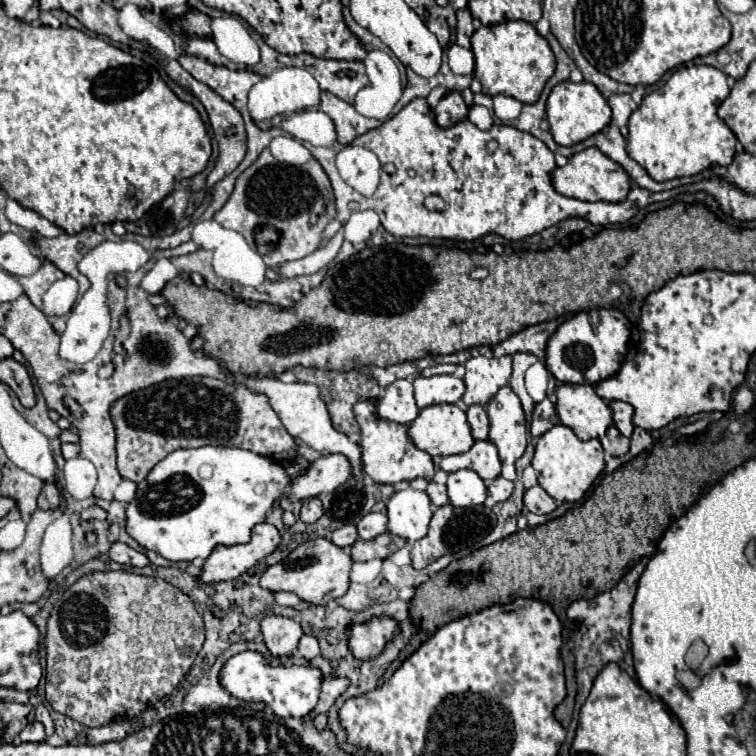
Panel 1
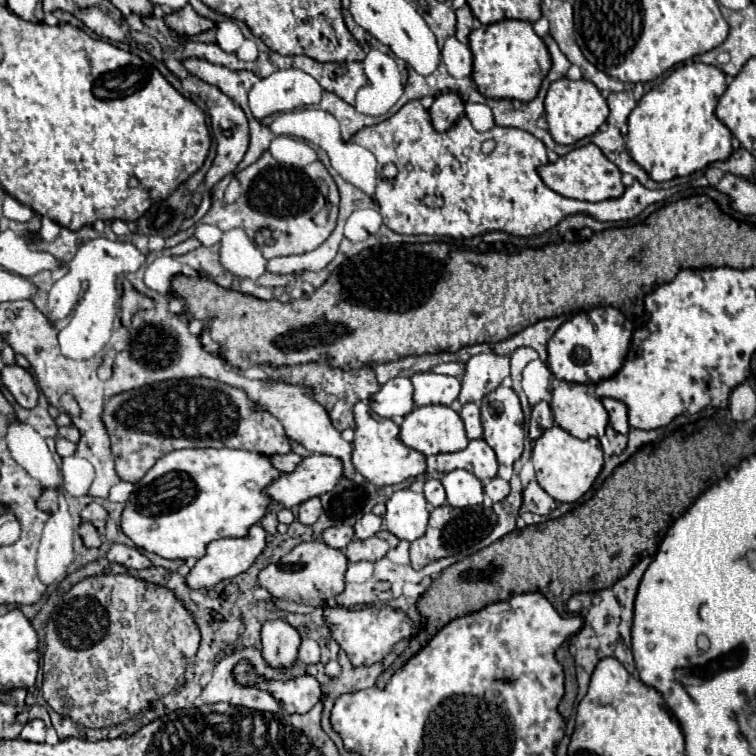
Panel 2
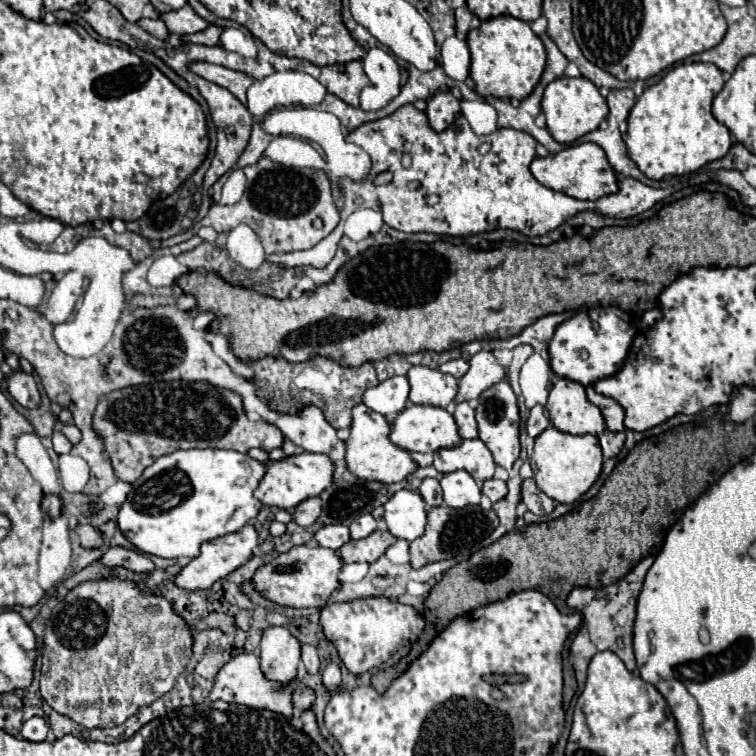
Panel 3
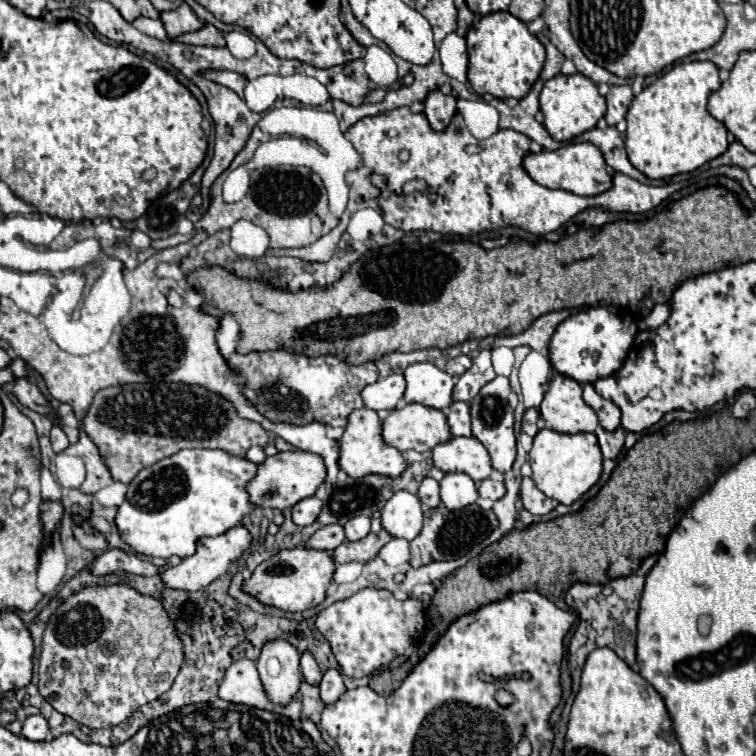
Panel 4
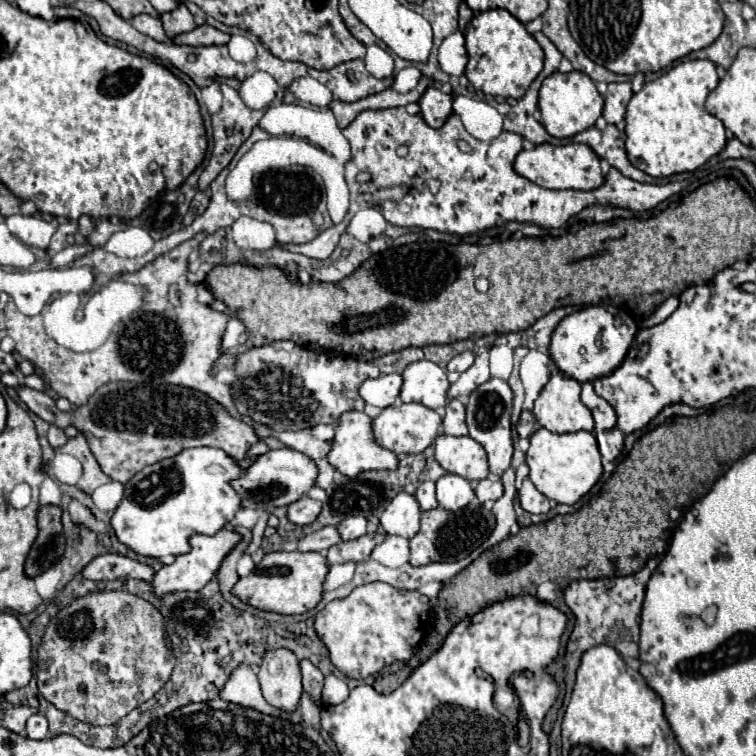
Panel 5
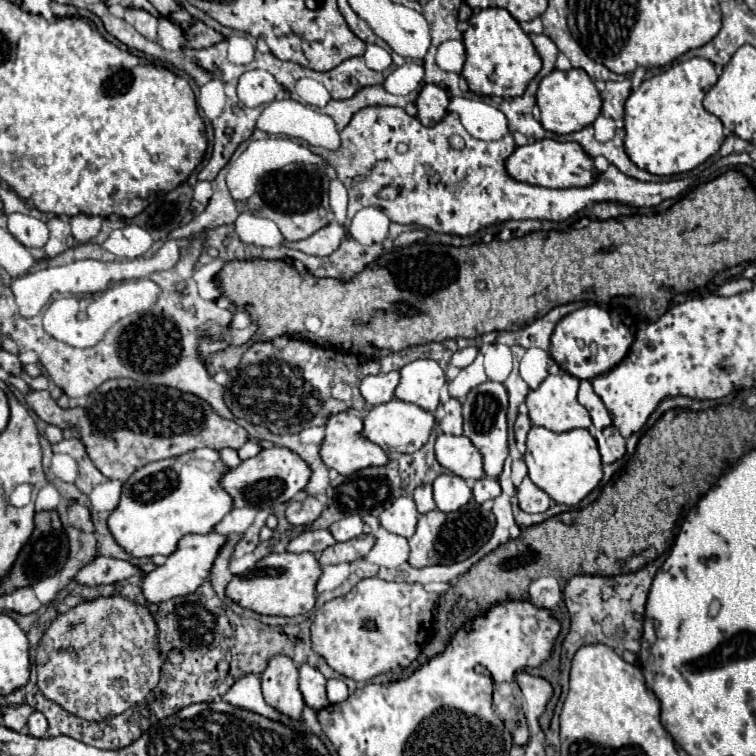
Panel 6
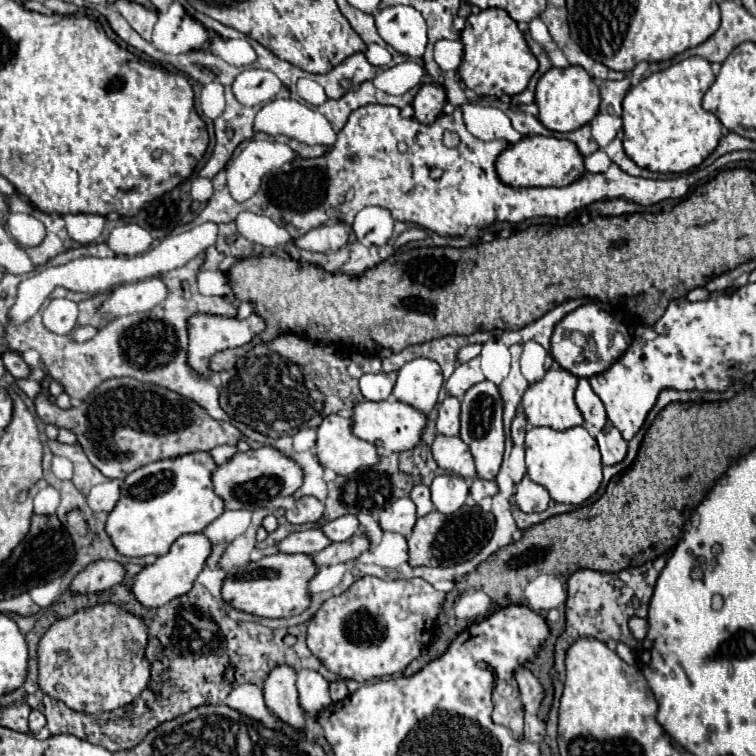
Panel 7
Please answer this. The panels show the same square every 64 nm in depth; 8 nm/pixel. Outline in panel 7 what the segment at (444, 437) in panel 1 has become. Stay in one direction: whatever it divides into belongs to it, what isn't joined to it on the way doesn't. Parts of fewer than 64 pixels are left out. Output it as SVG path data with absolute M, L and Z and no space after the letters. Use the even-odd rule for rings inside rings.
M392 396L382 402L364 400L354 406L354 434L388 452L404 452L404 450L416 448L422 442L426 424L428 424L428 418L424 412L420 412Z

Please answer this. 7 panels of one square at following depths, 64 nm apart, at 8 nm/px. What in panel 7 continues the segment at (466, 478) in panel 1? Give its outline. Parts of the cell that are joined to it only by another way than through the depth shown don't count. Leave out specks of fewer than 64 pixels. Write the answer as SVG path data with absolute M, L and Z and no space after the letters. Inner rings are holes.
M454 474L436 476L430 490L432 490L432 502L434 502L436 510L442 514L456 512L460 506L464 506L466 498L470 494L464 478L454 476Z

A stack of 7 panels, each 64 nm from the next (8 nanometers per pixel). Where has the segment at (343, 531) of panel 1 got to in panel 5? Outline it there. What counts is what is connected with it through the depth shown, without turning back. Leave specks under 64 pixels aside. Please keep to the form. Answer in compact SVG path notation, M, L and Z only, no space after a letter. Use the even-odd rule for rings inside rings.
M324 526L308 536L304 536L300 542L298 542L298 550L306 552L306 550L314 550L314 552L326 552L328 548L340 544L342 538L340 538L340 532L336 526Z

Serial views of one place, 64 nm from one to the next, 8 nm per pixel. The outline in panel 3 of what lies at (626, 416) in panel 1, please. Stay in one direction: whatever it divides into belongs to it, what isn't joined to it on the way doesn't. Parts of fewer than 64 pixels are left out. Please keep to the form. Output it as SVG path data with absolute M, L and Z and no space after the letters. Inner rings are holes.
M588 386L586 392L588 392L588 400L592 400L602 410L602 416L604 416L606 426L612 432L624 432L626 430L624 428L624 408L620 408L620 404L616 404L616 400L612 400L608 396L596 394L592 386Z

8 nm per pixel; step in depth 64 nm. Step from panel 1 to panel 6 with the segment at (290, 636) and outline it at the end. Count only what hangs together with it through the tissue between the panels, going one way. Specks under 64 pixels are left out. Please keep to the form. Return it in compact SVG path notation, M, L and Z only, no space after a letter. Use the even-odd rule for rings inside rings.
M278 654L268 660L266 670L260 674L262 680L262 692L264 700L282 714L290 718L300 718L300 712L304 708L302 692L300 692L300 678L298 668L292 658Z

